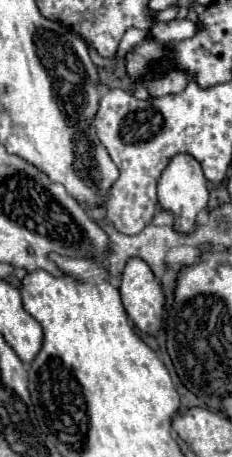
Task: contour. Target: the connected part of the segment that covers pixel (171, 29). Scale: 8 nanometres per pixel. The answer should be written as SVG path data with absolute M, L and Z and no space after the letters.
M172 20L172 22L156 22L150 30L150 34L158 42L170 42L170 40L182 40L190 38L198 30L196 22L190 20Z

